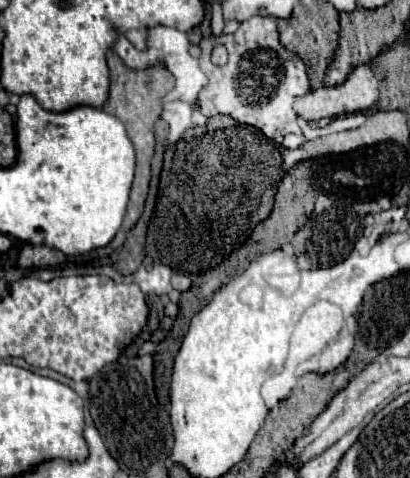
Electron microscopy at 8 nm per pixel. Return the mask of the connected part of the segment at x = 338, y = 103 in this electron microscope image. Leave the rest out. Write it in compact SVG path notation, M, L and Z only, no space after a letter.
M363 64L363 66L357 66L347 82L339 84L339 86L329 86L329 88L319 88L319 90L311 90L309 94L305 94L303 98L297 98L295 100L295 112L305 118L305 120L321 120L321 118L327 118L327 116L339 116L339 114L349 114L349 112L361 112L361 110L367 110L369 106L375 104L377 96L379 96L379 90L377 90L379 82L373 74L373 70Z

